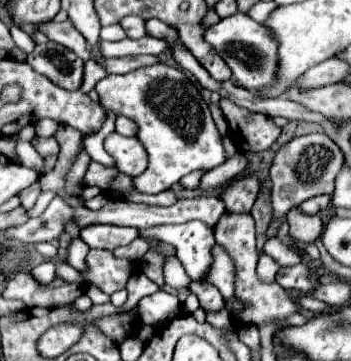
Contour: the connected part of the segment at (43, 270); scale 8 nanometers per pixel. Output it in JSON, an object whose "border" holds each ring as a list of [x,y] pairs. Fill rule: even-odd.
{"border":[[[45,261],[41,265],[37,265],[31,275],[41,283],[41,285],[49,285],[53,279],[55,279],[55,269],[57,269],[57,263],[55,261]]]}

